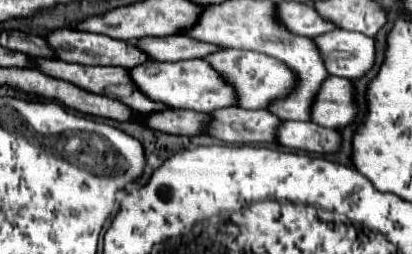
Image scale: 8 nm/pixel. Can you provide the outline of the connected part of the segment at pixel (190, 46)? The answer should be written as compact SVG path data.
M161 36L161 38L141 38L135 42L141 46L149 58L153 60L167 60L167 62L177 62L177 60L191 60L191 58L207 58L209 54L223 50L221 46L207 44L201 40L195 40L191 36Z

